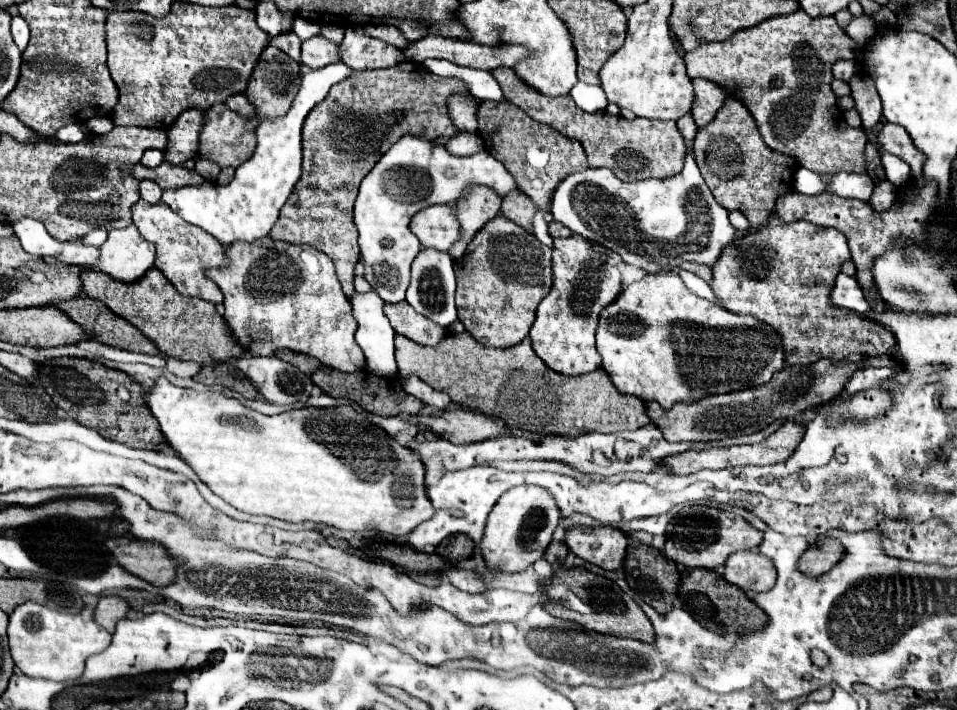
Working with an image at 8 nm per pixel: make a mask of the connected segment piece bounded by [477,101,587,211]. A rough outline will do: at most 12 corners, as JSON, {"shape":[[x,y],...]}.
{"shape":[[481,101],[477,133],[543,211],[587,169],[579,141],[509,101]]}

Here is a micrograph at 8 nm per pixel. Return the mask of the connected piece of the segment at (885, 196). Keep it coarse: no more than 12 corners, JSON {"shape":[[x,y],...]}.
{"shape":[[879,181],[871,199],[871,209],[891,209],[895,203],[895,185]]}

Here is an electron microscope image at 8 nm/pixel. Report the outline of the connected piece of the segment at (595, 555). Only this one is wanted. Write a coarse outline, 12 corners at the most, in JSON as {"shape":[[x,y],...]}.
{"shape":[[619,527],[567,529],[573,555],[607,571],[623,567]]}

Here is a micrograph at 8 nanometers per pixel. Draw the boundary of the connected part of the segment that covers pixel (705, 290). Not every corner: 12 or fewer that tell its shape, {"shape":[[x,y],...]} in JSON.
{"shape":[[679,269],[679,277],[695,295],[721,305],[701,277]]}

